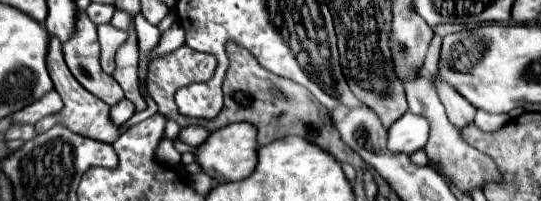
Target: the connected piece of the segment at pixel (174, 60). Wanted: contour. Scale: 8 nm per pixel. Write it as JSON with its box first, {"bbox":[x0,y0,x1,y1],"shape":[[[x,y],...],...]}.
{"bbox":[147,45,217,127],"shape":[[[187,45],[175,49],[169,55],[157,57],[149,63],[149,73],[147,73],[147,91],[153,97],[153,101],[159,105],[159,113],[165,115],[167,119],[173,119],[175,123],[179,123],[181,127],[187,127],[191,123],[191,119],[183,117],[177,111],[177,105],[173,101],[175,91],[179,89],[179,85],[191,85],[191,83],[201,83],[203,79],[211,79],[217,67],[217,59],[211,53],[199,53],[195,49],[189,49]]]}

